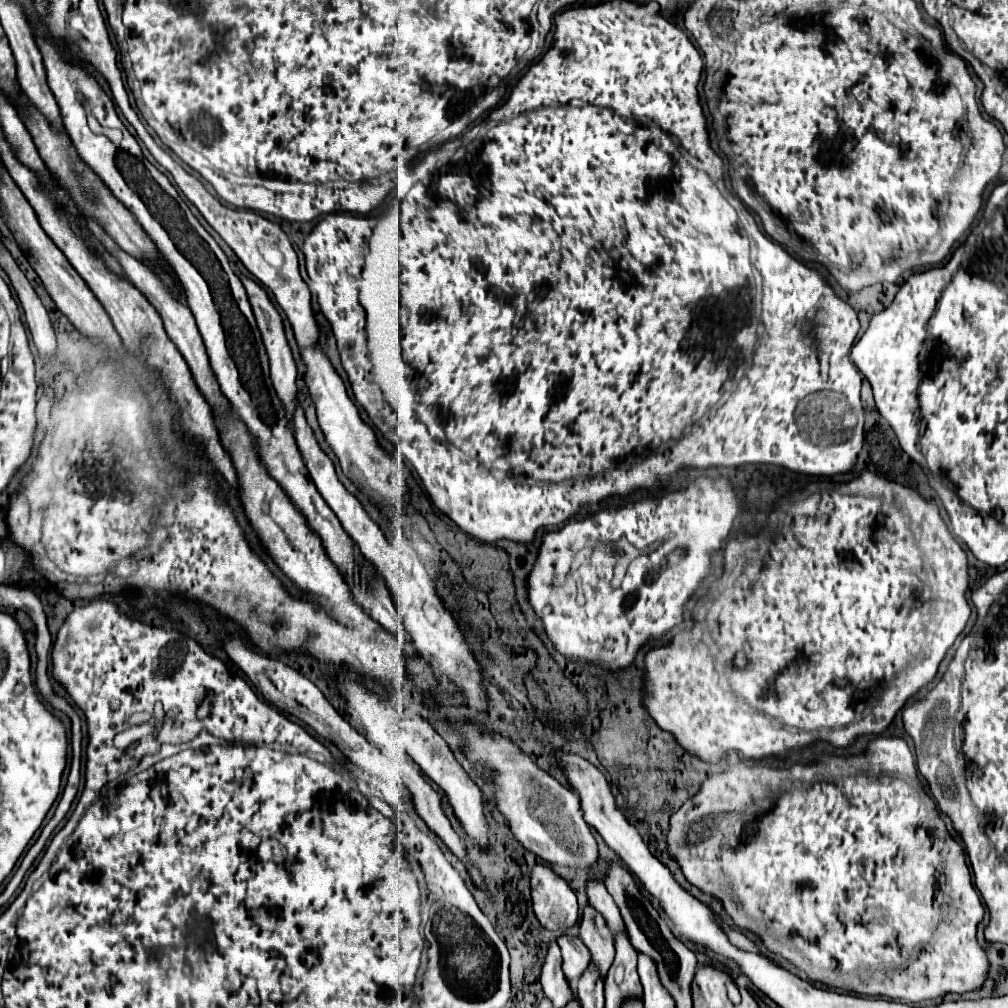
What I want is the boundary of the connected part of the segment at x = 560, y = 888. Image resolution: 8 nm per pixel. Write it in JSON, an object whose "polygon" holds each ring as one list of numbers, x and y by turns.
{"polygon":[[543,864,531,870,531,902,537,920,547,930,557,930,559,914,563,914,563,926,573,926,579,918,577,898,569,884]]}

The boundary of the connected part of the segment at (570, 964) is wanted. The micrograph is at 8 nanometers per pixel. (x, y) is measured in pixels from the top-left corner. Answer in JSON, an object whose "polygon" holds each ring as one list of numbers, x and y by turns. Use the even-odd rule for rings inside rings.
{"polygon":[[561,936,557,938,557,944,563,952,563,972,565,978,575,984,581,976,581,972,585,972,587,964,591,962,591,952,585,948,585,944,581,942,579,936]]}

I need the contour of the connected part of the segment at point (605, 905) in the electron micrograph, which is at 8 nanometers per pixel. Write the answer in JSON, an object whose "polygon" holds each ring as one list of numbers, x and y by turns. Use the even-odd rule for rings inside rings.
{"polygon":[[589,880,589,882,585,884,585,892,587,892,589,904,591,904,593,908,597,908,597,910,605,916,605,920,607,920,607,924,609,924,609,928,611,928,613,932,625,930,623,920,621,920,621,914,619,914,619,908,617,908,617,904,613,902,613,898,609,896,609,892,607,892,607,888,605,888,603,882]]}

